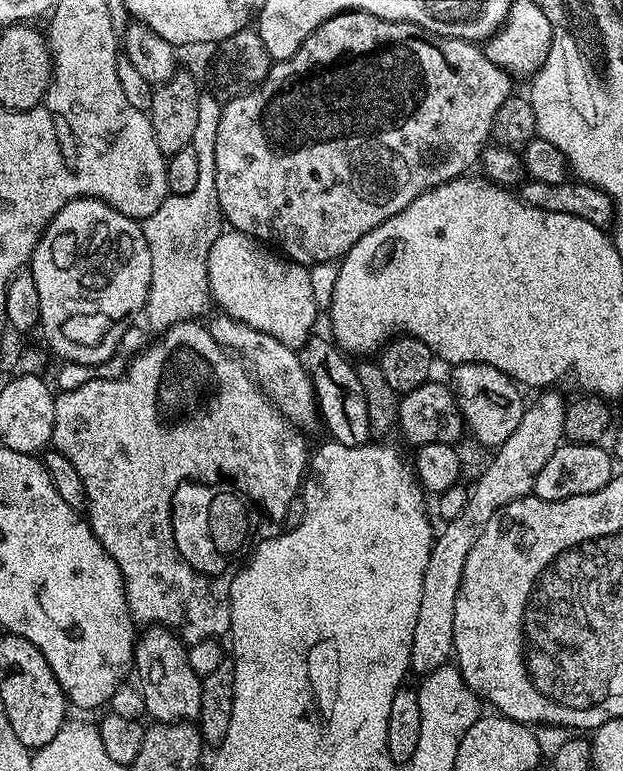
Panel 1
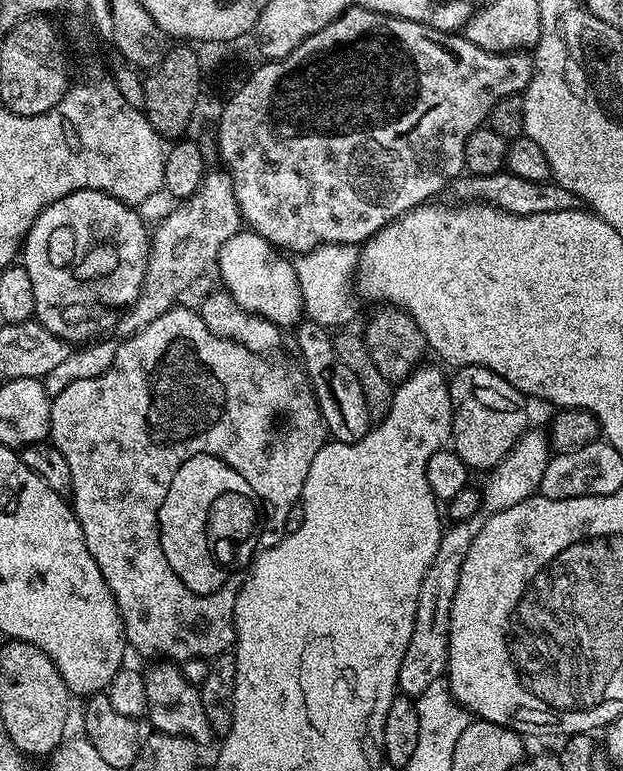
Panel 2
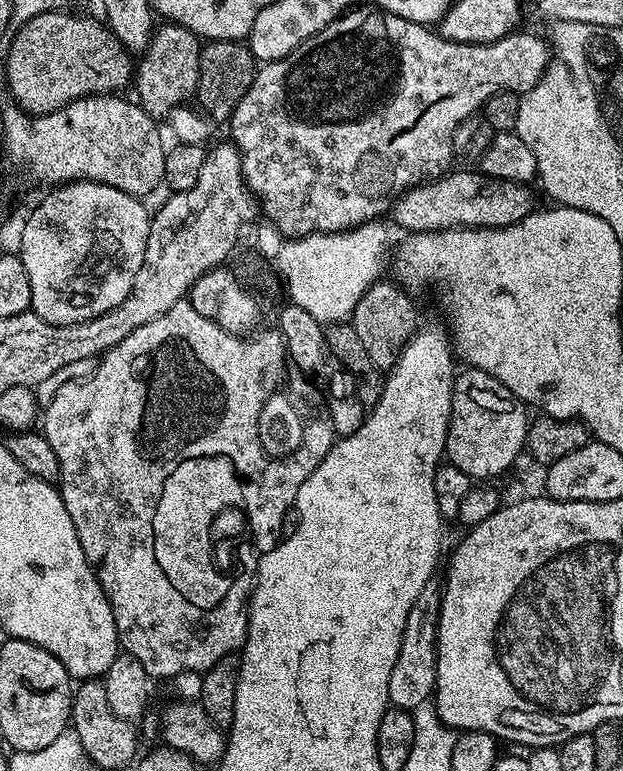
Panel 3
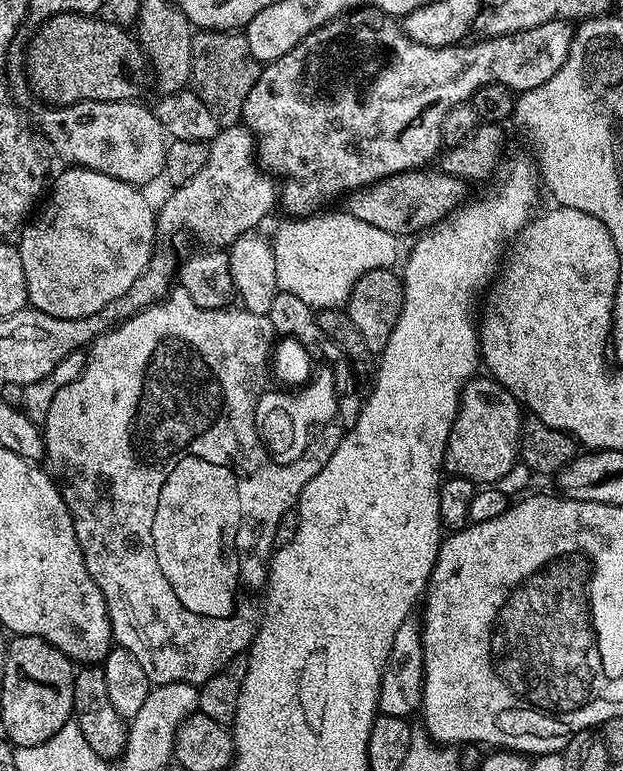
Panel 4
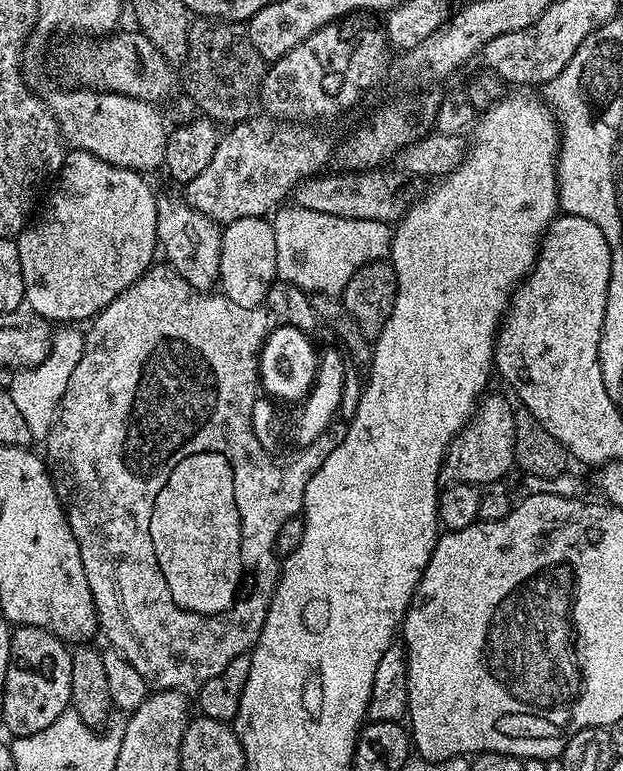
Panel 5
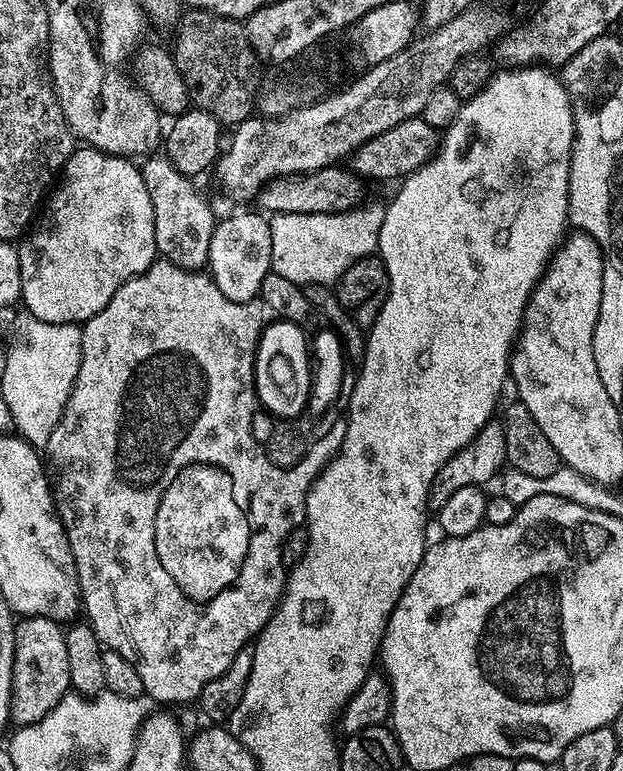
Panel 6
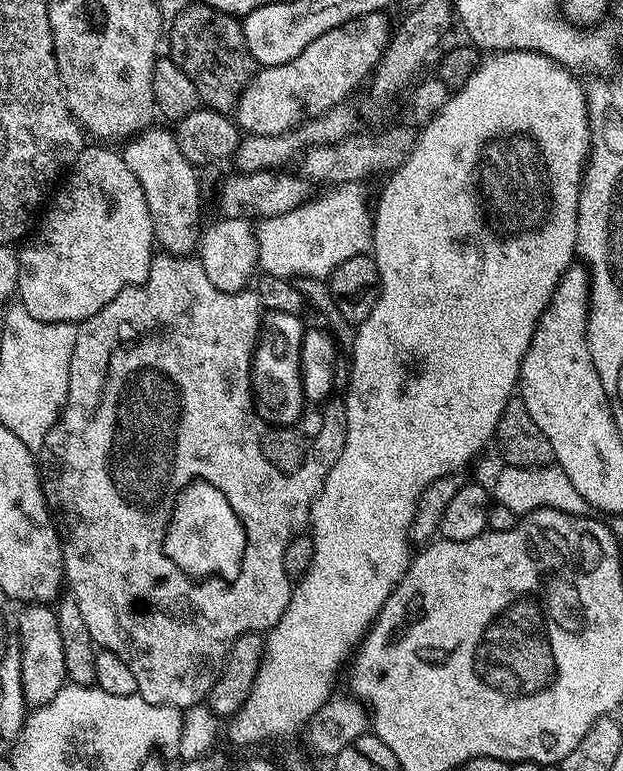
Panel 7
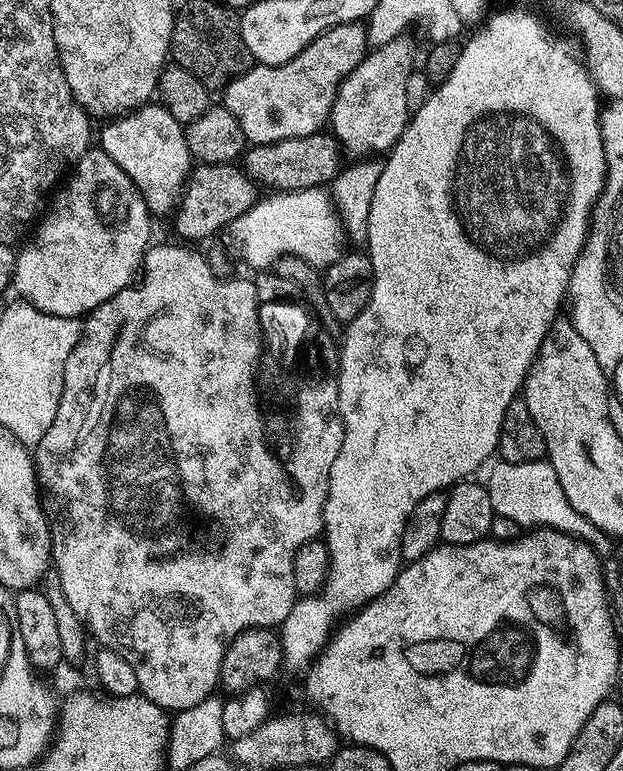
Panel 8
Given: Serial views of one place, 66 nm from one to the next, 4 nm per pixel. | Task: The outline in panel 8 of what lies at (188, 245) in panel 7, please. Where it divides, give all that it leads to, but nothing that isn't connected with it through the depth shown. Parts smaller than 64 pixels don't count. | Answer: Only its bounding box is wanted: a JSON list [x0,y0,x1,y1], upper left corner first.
[98,102,194,216]

